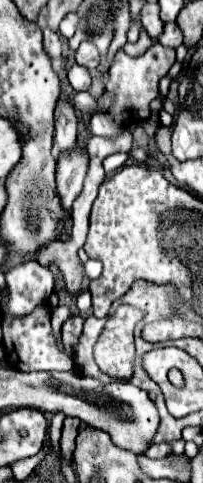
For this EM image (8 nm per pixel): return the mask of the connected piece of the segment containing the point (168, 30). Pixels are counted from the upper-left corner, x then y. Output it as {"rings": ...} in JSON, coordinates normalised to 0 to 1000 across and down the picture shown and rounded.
{"rings":[[[813,46],[803,66],[793,66],[793,75],[773,79],[773,87],[803,91],[803,95],[833,95],[833,99],[892,95],[892,91],[901,91],[901,75],[892,75],[882,54],[872,54],[862,46]]]}

